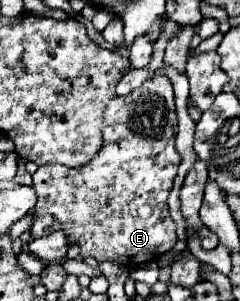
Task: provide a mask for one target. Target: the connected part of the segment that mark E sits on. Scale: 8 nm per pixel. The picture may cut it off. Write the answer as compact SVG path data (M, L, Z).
M156 72L152 80L144 82L128 96L110 100L104 110L104 144L86 166L68 168L62 164L46 164L40 166L32 176L32 188L38 194L38 204L32 210L34 222L30 234L46 236L50 232L62 230L68 238L68 246L76 246L80 250L80 258L90 256L98 262L108 260L126 268L158 260L164 252L172 250L178 242L178 236L166 200L170 196L180 164L180 154L174 148L174 140L178 134L176 124L178 118L174 110L172 82L162 72Z

